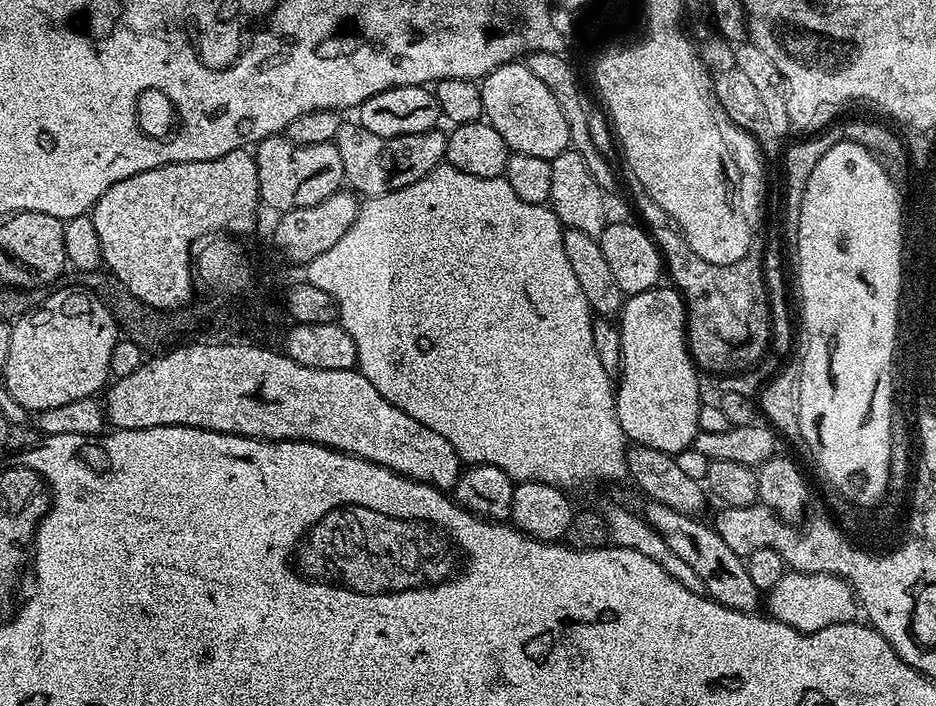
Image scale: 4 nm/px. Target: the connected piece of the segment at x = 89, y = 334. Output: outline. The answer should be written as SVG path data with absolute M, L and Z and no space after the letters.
M81 290L77 296L75 293L66 298L45 295L41 308L33 307L12 324L10 358L6 358L2 383L14 400L20 402L32 414L45 412L54 406L66 406L66 402L74 402L78 398L96 396L99 388L103 389L109 383L110 353L114 350L117 339L118 325L115 316L91 292Z

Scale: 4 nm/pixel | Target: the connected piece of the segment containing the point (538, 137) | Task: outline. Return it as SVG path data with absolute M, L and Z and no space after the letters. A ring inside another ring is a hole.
M513 62L503 64L479 81L482 90L483 119L506 142L512 152L534 154L534 158L546 158L552 161L558 154L569 151L572 139L570 126L566 122L566 114L562 114L562 106L558 106L558 98L529 69L527 63Z

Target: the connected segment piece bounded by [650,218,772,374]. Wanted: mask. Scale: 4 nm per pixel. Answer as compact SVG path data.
M656 218L650 227L650 235L660 249L666 272L672 275L671 283L675 285L684 298L684 311L686 313L686 335L688 338L688 351L693 361L705 373L739 374L751 369L767 353L770 348L770 333L772 330L772 309L770 297L764 284L764 265L759 251L746 253L738 262L729 264L715 264L706 262L706 258L698 258L694 250L684 241L683 235L671 223Z

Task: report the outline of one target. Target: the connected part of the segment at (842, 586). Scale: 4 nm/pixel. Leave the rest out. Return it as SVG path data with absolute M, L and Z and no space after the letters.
M785 571L784 577L766 593L766 612L772 619L799 632L817 632L826 626L851 624L858 616L858 601L852 585L830 572Z

